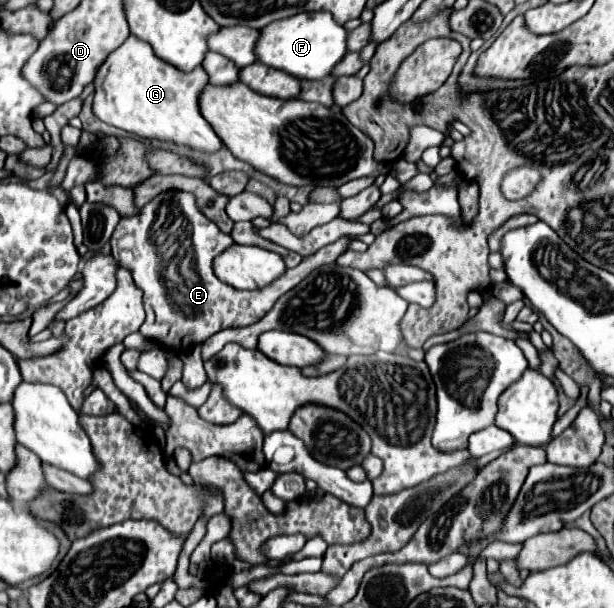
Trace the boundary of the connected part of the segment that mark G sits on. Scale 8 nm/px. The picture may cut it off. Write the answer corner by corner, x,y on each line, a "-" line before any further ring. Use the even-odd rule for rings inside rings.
129,36
111,52
111,56
107,56
99,66
99,72
95,72
93,114
105,124
143,138
171,140
175,144
187,144
193,150
215,152
223,142
199,112
199,94
207,82
207,72
201,66
183,72
169,62
159,60
147,42

